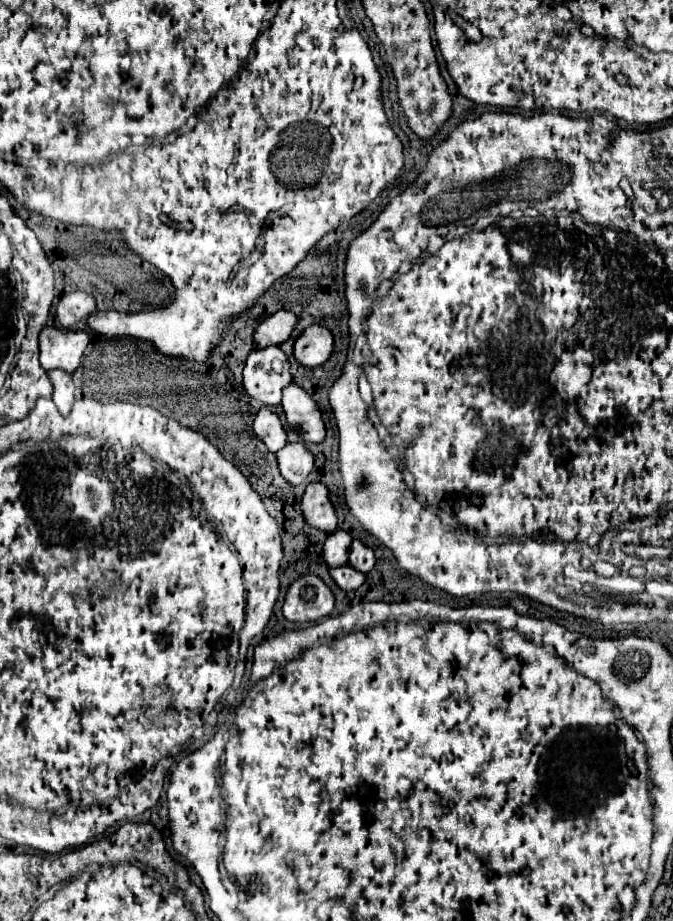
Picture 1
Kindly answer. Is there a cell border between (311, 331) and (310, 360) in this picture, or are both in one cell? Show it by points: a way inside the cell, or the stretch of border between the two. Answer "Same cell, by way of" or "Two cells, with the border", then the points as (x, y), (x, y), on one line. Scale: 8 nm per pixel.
Same cell, by way of (312, 355)

